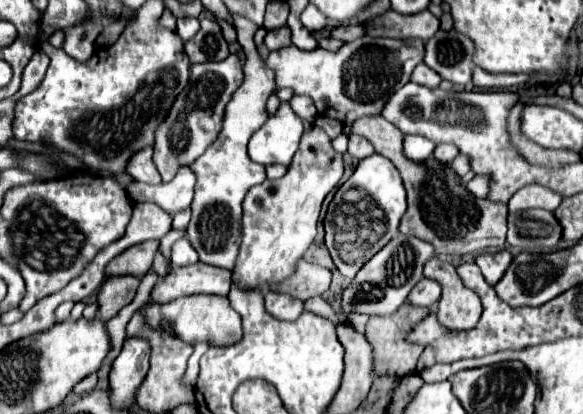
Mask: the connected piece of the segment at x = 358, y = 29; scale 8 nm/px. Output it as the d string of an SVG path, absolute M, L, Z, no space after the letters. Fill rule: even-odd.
M348 24L348 26L340 26L332 32L334 38L342 40L342 42L350 42L350 40L356 40L356 38L362 38L366 34L366 28L362 24Z

